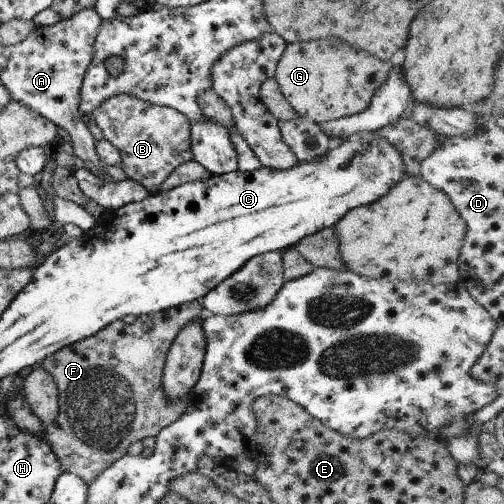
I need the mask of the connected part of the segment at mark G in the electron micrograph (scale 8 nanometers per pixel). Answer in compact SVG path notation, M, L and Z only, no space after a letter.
M324 38L286 44L277 61L274 78L295 114L319 125L365 110L373 92L385 82L392 68L394 60L381 62L363 50L347 46L342 40Z

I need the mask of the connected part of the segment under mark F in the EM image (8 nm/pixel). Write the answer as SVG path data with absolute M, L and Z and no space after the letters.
M199 300L180 304L153 314L137 316L131 324L121 319L105 325L99 332L60 348L38 362L55 383L58 392L57 416L51 424L43 425L42 436L62 469L78 476L89 486L105 468L125 455L132 442L155 436L163 427L175 422L187 406L186 397L169 402L161 390L161 375L165 357L177 332L191 320L205 315Z

